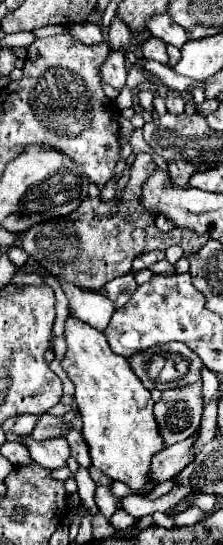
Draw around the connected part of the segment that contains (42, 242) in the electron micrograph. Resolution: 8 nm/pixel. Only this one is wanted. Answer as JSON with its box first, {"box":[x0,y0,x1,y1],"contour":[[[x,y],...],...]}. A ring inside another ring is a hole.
{"box":[17,154,207,290],"contour":[[[137,154],[122,199],[114,198],[103,202],[99,197],[87,198],[75,212],[63,220],[57,220],[57,226],[53,230],[45,230],[43,226],[31,228],[21,236],[21,242],[17,246],[23,248],[33,260],[39,262],[41,268],[57,276],[61,282],[69,282],[85,290],[101,290],[113,278],[125,276],[131,272],[131,262],[145,252],[167,250],[169,246],[179,244],[185,256],[193,256],[207,242],[207,236],[199,238],[196,232],[181,229],[157,232],[153,224],[155,218],[149,216],[149,212],[145,212],[139,202],[145,176],[149,176],[153,168],[155,164],[151,162],[151,154]]]}

